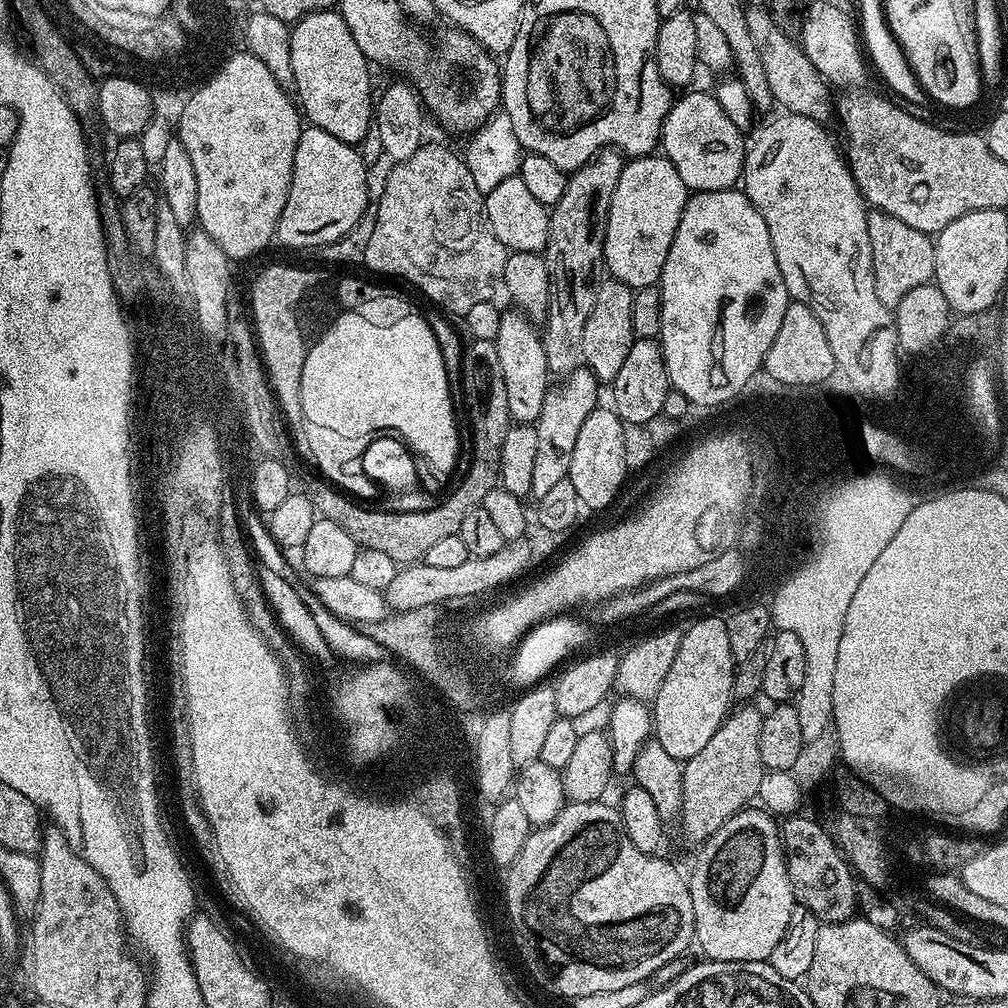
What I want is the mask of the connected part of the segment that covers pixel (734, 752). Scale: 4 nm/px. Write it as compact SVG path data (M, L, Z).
M744 702L733 707L728 716L714 730L714 738L694 754L684 764L684 777L682 778L682 810L678 817L680 832L693 846L699 846L705 840L709 840L723 824L741 808L749 807L756 800L758 786L762 783L762 774L766 771L762 762L762 753L758 751L758 730L762 730L764 712L756 709L757 705L752 702Z

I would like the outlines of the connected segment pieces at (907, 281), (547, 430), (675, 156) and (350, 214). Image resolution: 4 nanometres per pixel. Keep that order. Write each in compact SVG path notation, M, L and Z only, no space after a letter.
M875 210L868 213L868 233L870 234L870 250L872 251L872 265L874 266L874 290L878 290L878 298L887 308L895 309L914 286L929 283L936 275L936 246L933 237L922 230L914 230L914 226L906 226L894 214L886 214Z
M579 366L559 381L557 386L549 387L546 402L542 402L542 414L538 414L534 425L538 434L538 451L534 458L534 475L530 481L530 496L538 501L558 482L568 479L570 462L574 459L574 442L582 431L582 422L590 418L592 411L598 407L596 400L602 391L602 385L594 373L586 367Z
M685 91L681 100L680 97L673 99L672 108L664 119L659 147L674 170L678 170L682 182L686 182L689 193L735 189L744 174L745 137L738 126L726 118L726 110L718 106L711 91L692 91Z
M305 127L298 138L298 150L294 150L294 170L290 178L290 194L286 194L286 206L282 206L282 218L278 218L278 226L274 237L275 243L284 248L305 248L311 250L318 246L326 246L334 242L334 238L342 238L358 218L370 207L368 200L368 168L360 157L359 147L334 138L334 134L326 134L326 130Z

